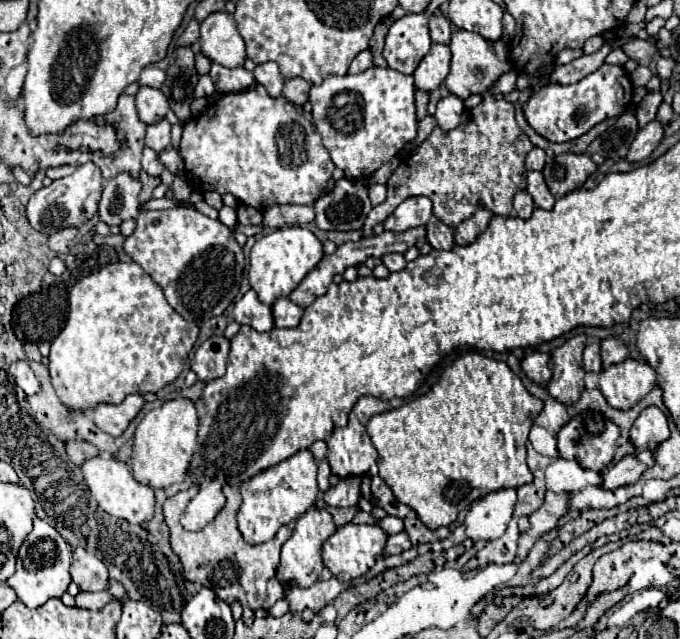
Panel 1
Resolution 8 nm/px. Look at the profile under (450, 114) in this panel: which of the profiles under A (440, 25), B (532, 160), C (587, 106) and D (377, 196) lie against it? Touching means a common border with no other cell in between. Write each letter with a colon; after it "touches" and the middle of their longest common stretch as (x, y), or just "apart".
A: apart
B: apart
C: apart
D: apart

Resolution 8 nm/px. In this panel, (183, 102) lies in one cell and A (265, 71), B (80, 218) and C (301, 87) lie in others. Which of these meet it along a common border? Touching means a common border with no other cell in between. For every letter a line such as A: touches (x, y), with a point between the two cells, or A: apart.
A: apart
B: apart
C: apart

